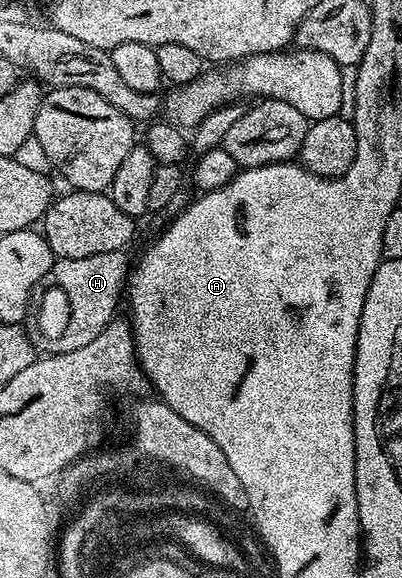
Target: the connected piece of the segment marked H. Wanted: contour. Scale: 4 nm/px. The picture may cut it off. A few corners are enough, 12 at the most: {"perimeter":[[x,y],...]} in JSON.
{"perimeter":[[125,250],[57,258],[43,299],[47,352],[84,347],[115,320]]}

